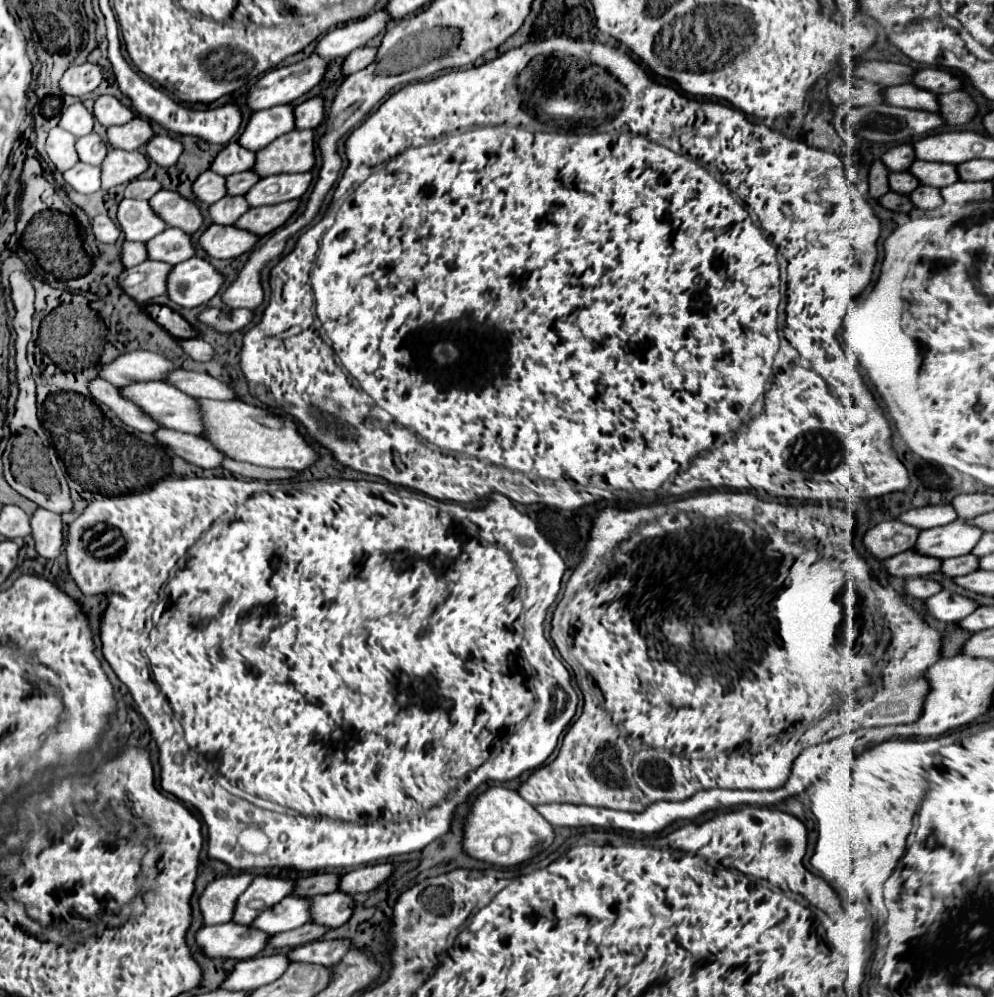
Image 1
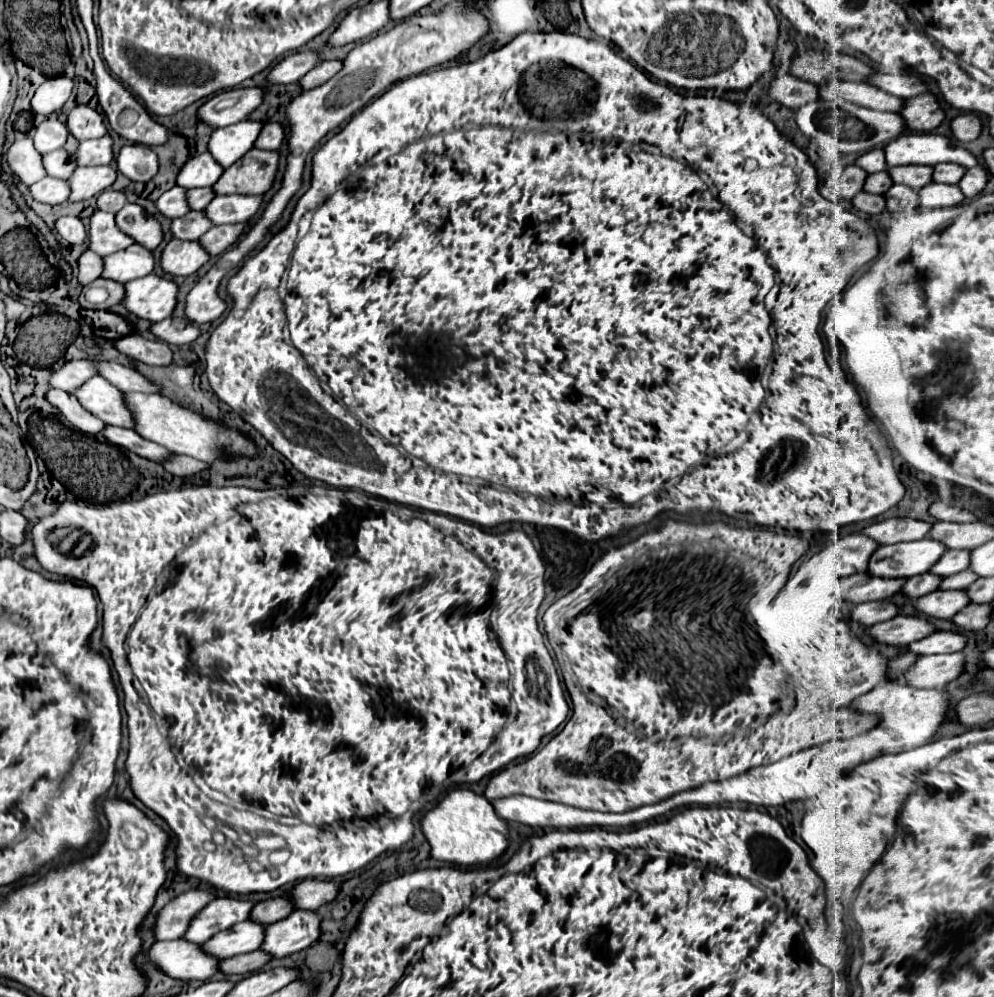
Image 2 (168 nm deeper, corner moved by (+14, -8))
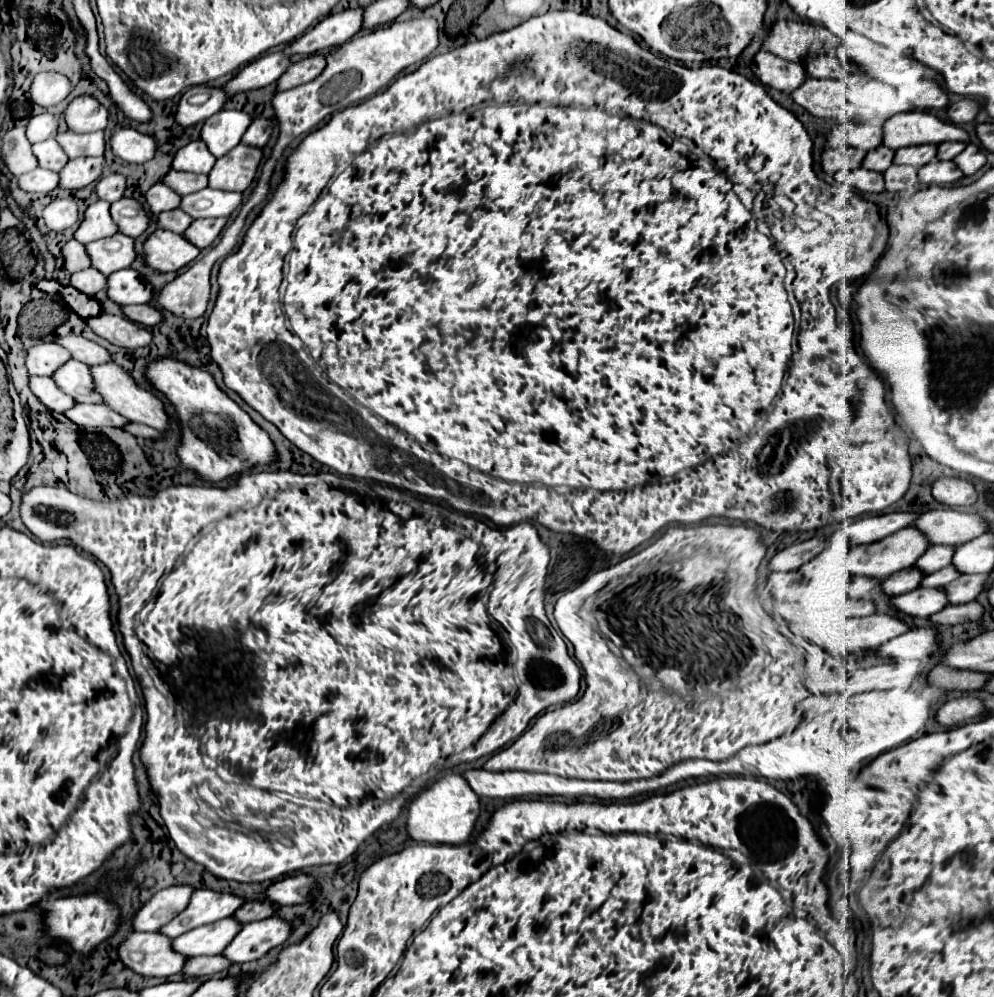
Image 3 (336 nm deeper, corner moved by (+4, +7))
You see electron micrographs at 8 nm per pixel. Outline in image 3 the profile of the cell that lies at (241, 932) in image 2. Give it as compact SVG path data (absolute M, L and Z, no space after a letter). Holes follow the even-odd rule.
M224 918L214 924L200 926L194 928L192 932L184 932L172 938L172 950L176 950L186 958L214 956L216 952L220 954L232 942L232 938L240 932L240 928L242 928L240 922L232 918Z

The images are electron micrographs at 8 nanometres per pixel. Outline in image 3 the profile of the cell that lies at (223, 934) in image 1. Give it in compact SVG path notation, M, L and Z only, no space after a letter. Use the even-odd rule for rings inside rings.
M158 932L130 934L120 946L118 956L126 968L142 976L172 976L184 966L184 956L176 956L170 938Z

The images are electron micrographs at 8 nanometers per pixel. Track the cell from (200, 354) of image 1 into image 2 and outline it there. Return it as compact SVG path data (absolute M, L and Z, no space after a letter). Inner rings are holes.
M128 335L114 341L116 349L128 355L134 361L142 361L148 365L170 365L172 363L172 349L166 341L144 339L140 335Z

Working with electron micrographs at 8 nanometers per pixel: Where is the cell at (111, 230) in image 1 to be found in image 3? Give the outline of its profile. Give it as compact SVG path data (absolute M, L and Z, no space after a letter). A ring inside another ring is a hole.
M56 198L44 208L42 218L50 230L60 232L78 222L78 206L72 198Z

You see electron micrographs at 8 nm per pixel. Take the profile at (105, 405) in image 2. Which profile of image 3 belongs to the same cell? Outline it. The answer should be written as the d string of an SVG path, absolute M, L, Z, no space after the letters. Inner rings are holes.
M68 360L50 378L62 392L72 396L76 402L100 404L100 396L94 392L90 368L86 364L78 360Z

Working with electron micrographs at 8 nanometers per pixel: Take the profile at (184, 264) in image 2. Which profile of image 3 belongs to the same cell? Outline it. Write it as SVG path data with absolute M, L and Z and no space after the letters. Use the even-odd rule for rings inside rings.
M154 230L144 242L144 264L158 272L180 270L198 254L200 250L188 244L184 236L168 230Z

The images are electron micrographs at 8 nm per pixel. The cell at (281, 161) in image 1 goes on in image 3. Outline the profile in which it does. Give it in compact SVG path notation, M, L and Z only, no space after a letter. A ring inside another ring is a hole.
M238 144L226 156L218 158L212 172L208 174L208 186L224 192L244 192L258 170L262 150Z

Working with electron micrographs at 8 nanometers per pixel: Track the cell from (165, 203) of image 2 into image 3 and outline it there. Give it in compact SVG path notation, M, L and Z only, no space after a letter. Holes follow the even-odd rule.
M154 184L144 194L144 198L146 198L150 214L160 214L164 210L172 210L172 208L180 206L180 196L174 190L170 190L168 186L164 186L164 184Z

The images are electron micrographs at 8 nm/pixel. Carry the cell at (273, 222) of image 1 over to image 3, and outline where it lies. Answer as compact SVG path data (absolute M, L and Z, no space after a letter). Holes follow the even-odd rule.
M204 218L204 220L194 220L188 226L188 232L182 232L182 236L190 242L196 244L196 248L204 250L208 246L212 246L212 242L216 240L216 236L222 232L226 224L226 218Z

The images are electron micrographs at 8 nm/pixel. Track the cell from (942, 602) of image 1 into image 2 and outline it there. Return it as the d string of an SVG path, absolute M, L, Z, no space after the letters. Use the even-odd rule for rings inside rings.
M896 615L894 619L886 621L886 623L878 623L872 625L868 629L868 633L880 641L880 643L888 643L888 645L900 645L906 647L908 643L920 641L926 635L934 633L936 627L926 619L926 617L918 617L918 615Z

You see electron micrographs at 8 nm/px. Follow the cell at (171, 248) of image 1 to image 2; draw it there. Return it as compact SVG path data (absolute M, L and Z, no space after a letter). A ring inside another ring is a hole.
M140 243L130 245L128 249L122 249L114 255L104 257L104 273L102 277L114 279L120 283L128 283L132 279L146 277L154 271L154 255L150 249L142 247Z

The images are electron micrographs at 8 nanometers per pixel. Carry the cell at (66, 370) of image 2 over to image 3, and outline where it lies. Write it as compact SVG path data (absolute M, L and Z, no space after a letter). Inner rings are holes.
M40 342L26 350L26 370L30 376L50 376L66 360L70 360L70 354L52 342Z

